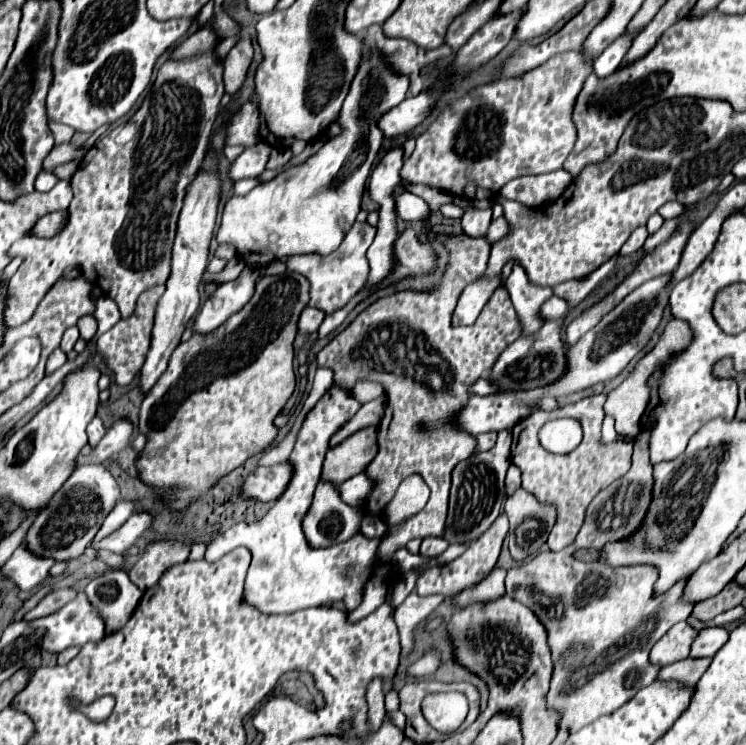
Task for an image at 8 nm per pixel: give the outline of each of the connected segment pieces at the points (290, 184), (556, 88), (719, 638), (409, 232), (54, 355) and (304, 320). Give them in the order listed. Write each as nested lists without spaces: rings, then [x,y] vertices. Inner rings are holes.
[[[365,58],[361,62],[357,78],[351,84],[349,96],[337,120],[343,128],[341,136],[329,140],[305,164],[293,166],[287,172],[279,174],[277,178],[263,182],[261,188],[253,188],[253,192],[249,192],[247,196],[233,196],[223,208],[217,242],[235,244],[237,254],[247,264],[261,264],[261,266],[273,260],[295,256],[295,254],[323,254],[325,256],[337,250],[361,210],[359,206],[361,206],[361,198],[365,192],[365,182],[369,178],[373,160],[381,148],[383,132],[377,128],[377,118],[381,118],[385,112],[401,104],[407,98],[407,90],[409,86],[405,84],[405,80],[399,80],[399,76],[389,76],[389,72],[381,68],[381,64],[369,64],[369,58]]]
[[[563,52],[549,58],[545,64],[541,64],[533,72],[527,72],[525,76],[495,80],[491,84],[473,88],[463,98],[451,100],[441,110],[437,120],[417,138],[413,154],[401,168],[401,178],[413,184],[429,184],[441,188],[453,196],[461,196],[463,186],[473,180],[479,186],[477,200],[483,200],[497,196],[499,190],[513,178],[559,170],[569,156],[575,140],[575,128],[571,122],[573,98],[577,98],[577,92],[581,90],[581,84],[591,70],[593,62],[579,52]]]
[[[711,626],[711,628],[703,628],[697,636],[697,640],[693,642],[691,648],[691,656],[693,658],[711,658],[717,654],[717,650],[727,642],[729,632],[721,626]]]
[[[407,226],[399,238],[393,244],[393,252],[395,252],[395,270],[377,286],[385,286],[391,284],[403,276],[409,274],[423,274],[429,272],[435,266],[435,258],[431,252],[431,244],[421,244],[415,230],[411,226]]]
[[[58,347],[49,356],[45,374],[50,374],[60,368],[67,361],[67,355]]]
[[[307,306],[307,308],[301,312],[301,318],[299,318],[299,332],[301,332],[301,334],[317,332],[317,328],[321,326],[323,316],[325,316],[325,312],[317,312],[317,308]]]

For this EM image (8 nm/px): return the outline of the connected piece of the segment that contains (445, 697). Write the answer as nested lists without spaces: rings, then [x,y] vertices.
[[[457,692],[429,694],[423,700],[423,714],[435,728],[459,728],[467,714],[467,700]]]

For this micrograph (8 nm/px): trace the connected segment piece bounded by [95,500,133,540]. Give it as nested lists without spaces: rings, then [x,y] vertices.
[[[119,500],[119,502],[115,504],[115,508],[107,514],[107,518],[105,518],[101,530],[97,532],[95,540],[105,538],[109,532],[115,532],[115,530],[117,530],[117,528],[119,528],[131,514],[133,514],[133,504],[131,504],[131,502],[123,502],[123,500]]]

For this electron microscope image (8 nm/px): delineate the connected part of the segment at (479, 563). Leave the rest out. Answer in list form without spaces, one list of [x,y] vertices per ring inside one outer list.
[[[499,515],[497,520],[493,522],[493,526],[483,536],[479,536],[475,540],[475,544],[469,546],[465,550],[465,554],[461,554],[457,560],[453,560],[451,564],[445,564],[445,566],[437,566],[437,568],[425,570],[421,574],[421,578],[417,580],[417,594],[419,596],[429,596],[429,594],[457,596],[459,592],[463,592],[467,588],[473,588],[479,582],[483,582],[491,574],[495,564],[497,564],[497,558],[499,558],[499,552],[501,552],[501,546],[503,546],[503,540],[505,540],[508,530],[509,521],[506,515]]]

